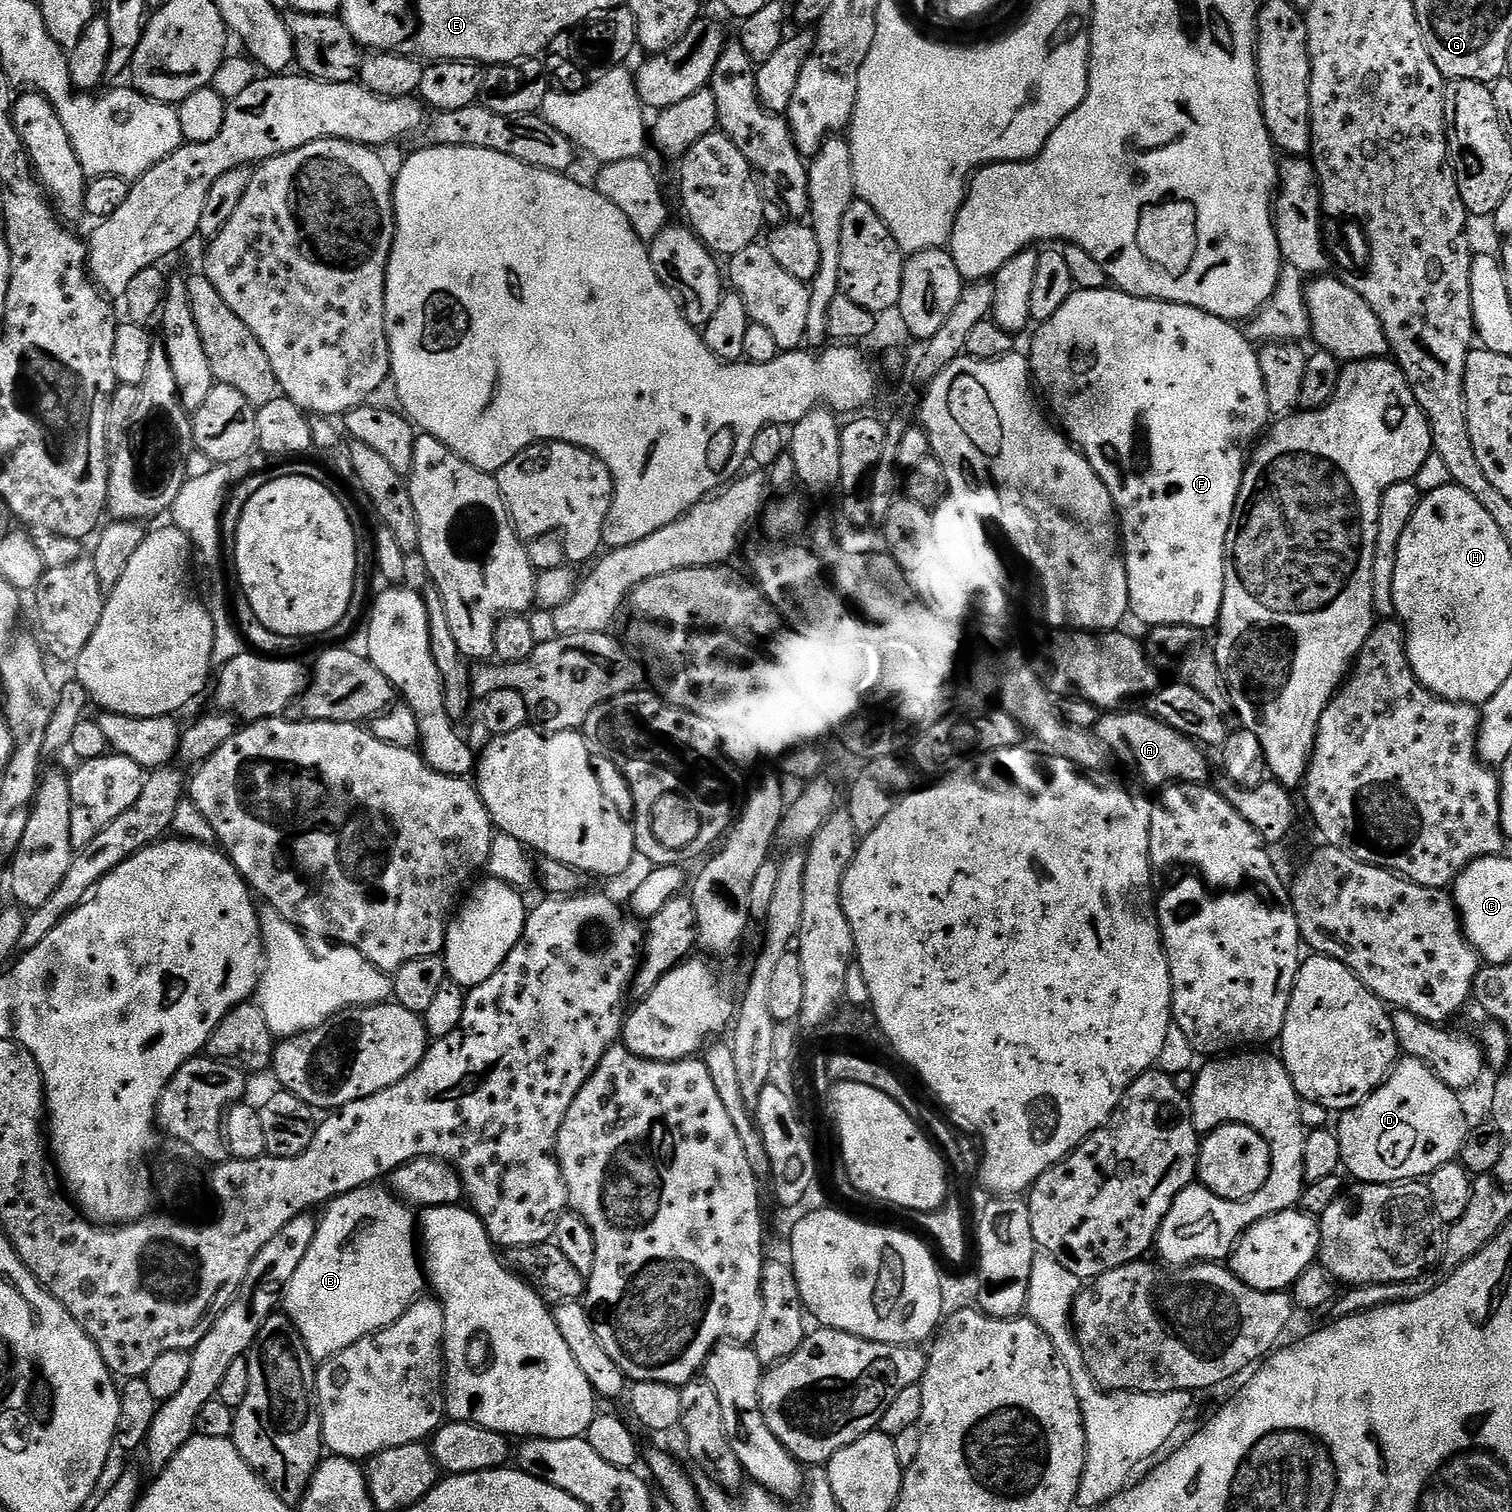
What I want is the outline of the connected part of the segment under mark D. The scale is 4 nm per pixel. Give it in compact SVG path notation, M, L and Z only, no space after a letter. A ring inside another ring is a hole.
M1404 1056L1397 1059L1396 1066L1389 1072L1387 1080L1375 1092L1371 1092L1357 1108L1351 1108L1348 1112L1343 1113L1339 1117L1340 1125L1335 1125L1334 1131L1342 1146L1342 1164L1346 1172L1348 1168L1349 1174L1354 1178L1353 1181L1361 1184L1399 1184L1402 1180L1427 1178L1432 1175L1434 1170L1438 1170L1438 1166L1453 1163L1459 1157L1460 1147L1464 1145L1464 1139L1470 1127L1468 1116L1464 1113L1464 1108L1456 1096L1459 1096L1457 1089L1452 1088L1446 1082L1442 1082L1442 1078L1436 1076L1436 1071L1429 1064L1424 1064L1423 1061L1414 1056Z

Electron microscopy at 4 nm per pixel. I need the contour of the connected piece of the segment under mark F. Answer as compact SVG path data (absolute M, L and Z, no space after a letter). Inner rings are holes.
M1111 287L1098 290L1082 288L1073 291L1072 296L1066 298L1066 302L1062 302L1058 314L1054 314L1054 318L1043 321L1037 328L1040 329L1032 340L1032 352L1030 351L1030 376L1038 385L1039 391L1040 388L1044 391L1049 404L1047 407L1050 412L1052 407L1051 415L1058 421L1059 427L1083 452L1090 466L1094 466L1098 478L1106 482L1112 501L1116 503L1124 565L1128 575L1128 606L1131 615L1133 617L1136 615L1142 623L1148 624L1147 626L1185 624L1191 628L1208 630L1211 624L1213 627L1219 621L1222 610L1226 534L1230 530L1230 522L1236 509L1236 499L1242 486L1246 453L1253 447L1257 437L1265 431L1270 420L1266 386L1262 382L1260 357L1253 341L1241 329L1240 333L1236 329L1239 327L1231 320L1223 320L1194 306L1172 304L1168 300L1147 300L1141 296L1132 296L1128 292L1113 290Z

